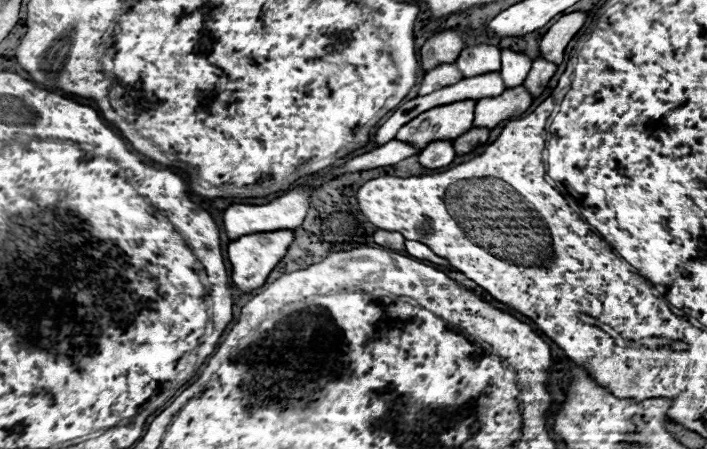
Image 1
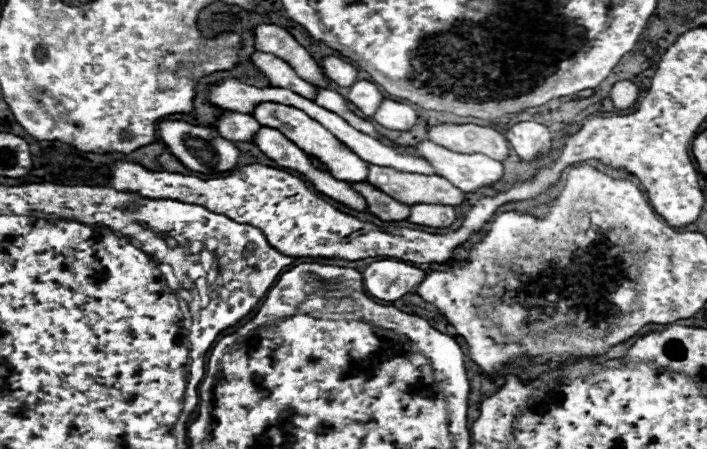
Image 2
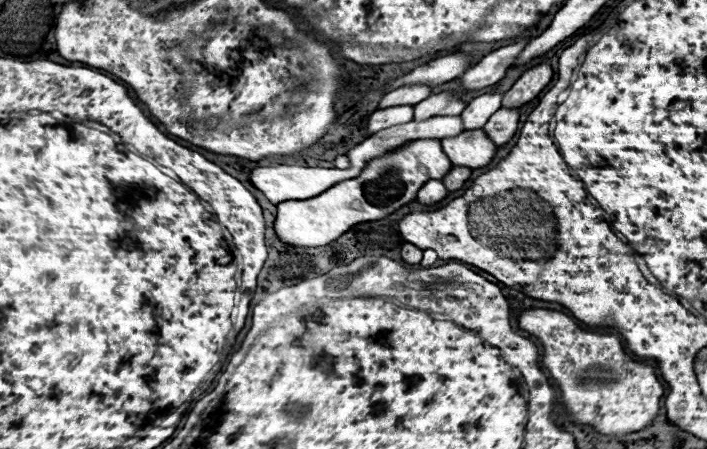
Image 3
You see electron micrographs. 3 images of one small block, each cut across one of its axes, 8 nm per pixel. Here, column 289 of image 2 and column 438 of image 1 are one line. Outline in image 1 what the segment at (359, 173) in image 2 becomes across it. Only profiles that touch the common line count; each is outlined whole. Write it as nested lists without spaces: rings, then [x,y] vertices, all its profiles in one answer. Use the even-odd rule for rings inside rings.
[[[460,100],[446,106],[436,106],[422,112],[418,118],[400,128],[396,138],[412,142],[420,150],[436,138],[458,138],[464,130],[472,128],[476,100]]]

